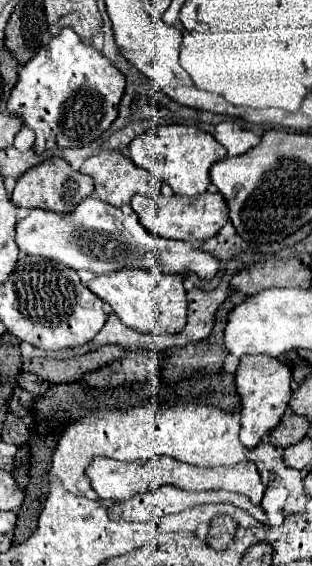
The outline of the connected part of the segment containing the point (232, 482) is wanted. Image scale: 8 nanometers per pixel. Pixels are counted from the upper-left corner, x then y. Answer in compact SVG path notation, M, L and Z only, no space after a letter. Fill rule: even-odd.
M160 456L160 458L152 458L152 460L144 460L144 462L132 462L132 464L120 464L118 460L92 460L92 464L88 466L86 476L92 480L92 488L98 492L98 496L102 500L116 500L118 504L122 504L124 500L140 494L140 492L148 492L148 490L156 490L160 486L172 484L176 488L182 490L190 490L190 492L202 492L202 490L228 490L228 492L238 492L250 498L252 504L260 504L262 496L264 496L264 482L256 470L254 464L236 464L232 468L196 468L190 464L184 464L180 460L168 458L168 456Z

